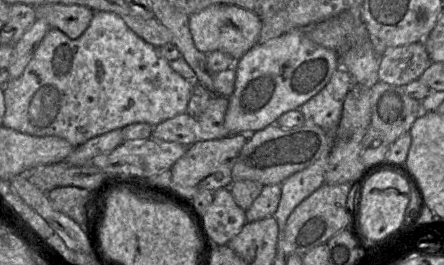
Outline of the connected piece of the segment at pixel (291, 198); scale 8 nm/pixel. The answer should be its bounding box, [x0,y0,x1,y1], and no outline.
[274,154,329,232]

